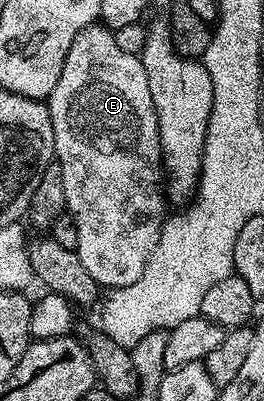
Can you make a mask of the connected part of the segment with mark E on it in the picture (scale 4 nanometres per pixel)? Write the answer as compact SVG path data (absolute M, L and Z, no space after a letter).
M100 23L91 24L83 29L71 42L71 50L67 50L67 58L63 62L63 74L59 74L59 82L55 82L55 90L47 97L49 113L51 114L51 126L55 130L55 142L53 150L56 163L60 164L63 170L63 190L65 191L65 207L68 215L73 217L79 242L75 251L87 266L87 274L95 278L95 282L105 290L110 288L122 288L131 286L139 274L143 274L143 266L147 266L147 258L151 258L151 250L155 250L155 242L159 242L161 227L167 219L167 192L163 187L163 161L161 159L161 139L159 138L159 122L155 102L151 102L151 86L147 86L147 70L143 70L143 62L140 55L135 52L128 52L119 47L115 42L113 32L102 26Z

